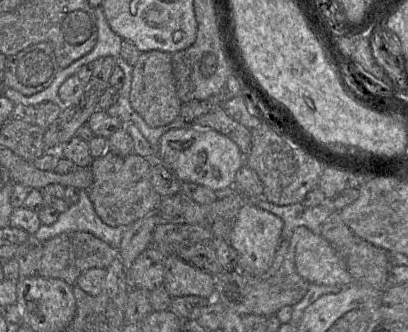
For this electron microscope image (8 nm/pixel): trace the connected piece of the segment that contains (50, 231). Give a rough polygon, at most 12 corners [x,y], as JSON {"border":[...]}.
{"border":[[82,190],[52,225],[34,234],[42,243],[62,233],[89,232],[118,249],[128,227],[111,227]]}

